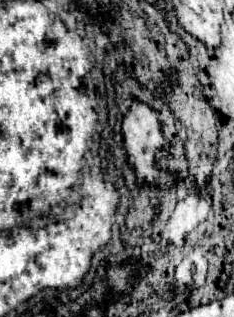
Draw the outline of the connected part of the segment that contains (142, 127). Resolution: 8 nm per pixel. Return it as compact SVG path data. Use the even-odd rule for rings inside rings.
M133 101L131 109L127 111L127 115L123 119L121 133L123 133L127 153L129 153L129 163L133 165L133 169L137 173L137 183L139 185L147 185L147 183L155 183L155 185L163 185L163 187L175 185L175 177L169 171L161 171L161 169L153 167L155 153L157 153L157 149L163 149L167 145L167 139L163 137L161 125L157 121L157 113L151 107L147 107L147 105L139 103L139 101Z

